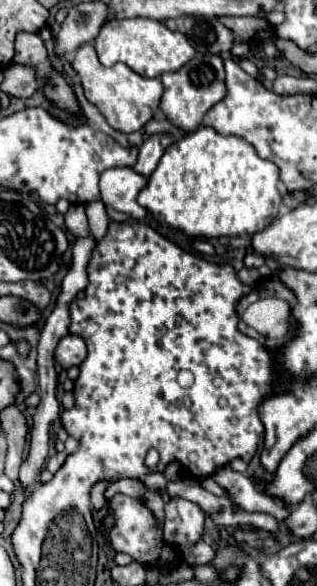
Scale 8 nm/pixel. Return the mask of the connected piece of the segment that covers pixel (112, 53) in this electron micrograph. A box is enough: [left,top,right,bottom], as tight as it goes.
[95,17,195,77]

